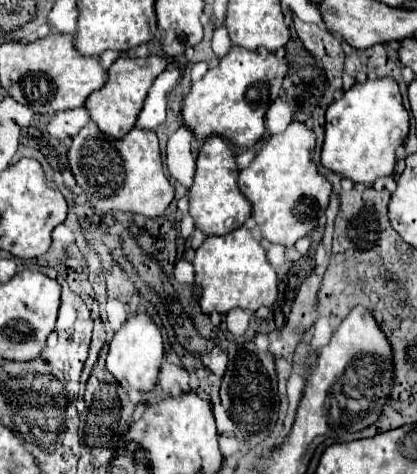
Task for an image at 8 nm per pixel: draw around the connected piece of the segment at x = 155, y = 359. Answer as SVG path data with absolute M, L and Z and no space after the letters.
M145 312L133 314L111 340L109 354L107 354L107 370L115 376L115 380L125 390L149 392L157 384L161 362L163 362L163 340L161 340L159 328Z

